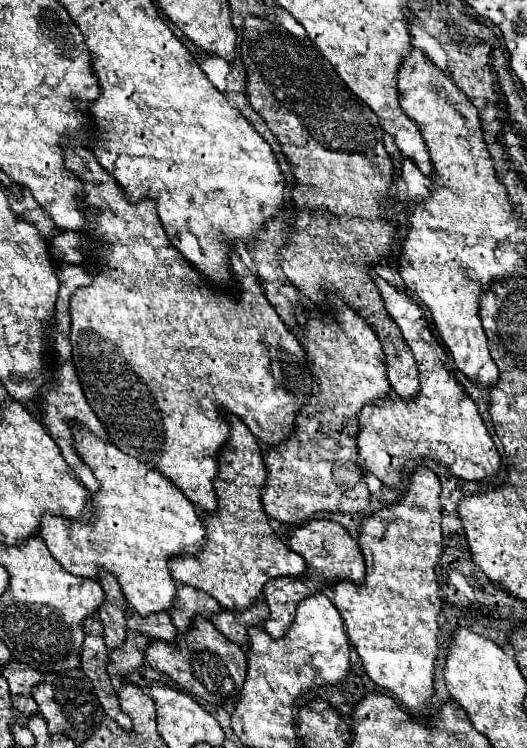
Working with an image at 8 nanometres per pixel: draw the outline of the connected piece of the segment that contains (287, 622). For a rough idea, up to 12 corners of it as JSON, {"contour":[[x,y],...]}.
{"contour":[[311,520],[289,536],[305,576],[263,588],[263,628],[283,638],[303,598],[337,578],[365,580],[359,544],[337,522]]}

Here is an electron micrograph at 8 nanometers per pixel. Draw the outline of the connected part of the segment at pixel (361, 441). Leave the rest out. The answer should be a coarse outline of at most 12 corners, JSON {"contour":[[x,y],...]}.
{"contour":[[373,274],[421,392],[359,414],[361,464],[427,458],[465,482],[501,456],[417,302]]}

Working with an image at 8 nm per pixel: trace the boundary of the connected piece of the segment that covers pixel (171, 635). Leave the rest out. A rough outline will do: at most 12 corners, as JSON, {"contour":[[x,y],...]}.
{"contour":[[127,610],[131,630],[151,640],[175,642],[177,630],[167,612],[141,618]]}

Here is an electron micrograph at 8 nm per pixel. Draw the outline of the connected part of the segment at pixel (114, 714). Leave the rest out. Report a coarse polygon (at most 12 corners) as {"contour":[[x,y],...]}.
{"contour":[[85,618],[81,670],[105,710],[125,732],[131,718],[121,712],[107,674],[109,654],[103,626]]}

